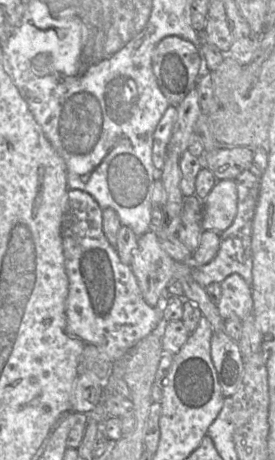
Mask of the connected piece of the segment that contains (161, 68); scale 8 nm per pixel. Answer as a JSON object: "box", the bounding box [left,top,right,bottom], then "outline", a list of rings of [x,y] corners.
{"box":[152,36,208,107],"outline":[[[167,36],[156,45],[152,54],[152,68],[162,93],[174,107],[196,89],[199,77],[208,72],[203,53],[192,42],[179,36]]]}

